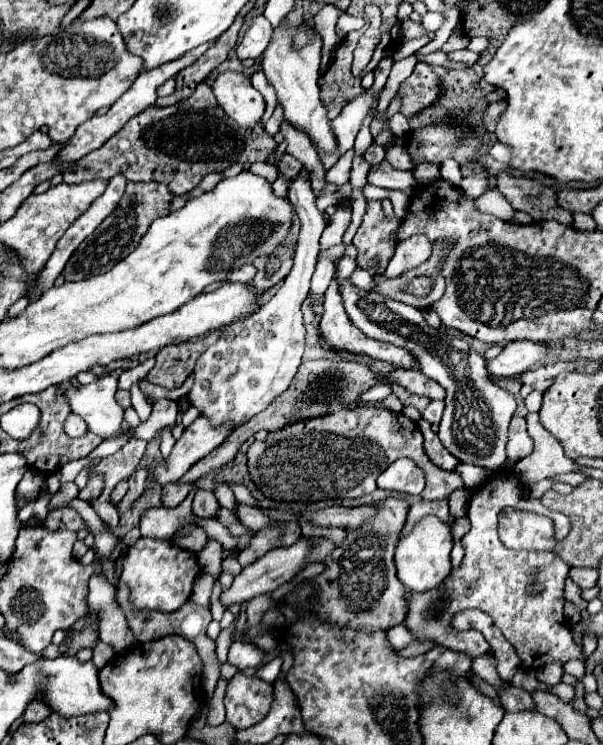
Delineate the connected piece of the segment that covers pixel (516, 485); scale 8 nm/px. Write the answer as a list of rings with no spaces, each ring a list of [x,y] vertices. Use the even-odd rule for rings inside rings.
[[[499,470],[485,484],[473,492],[469,502],[469,520],[471,530],[463,536],[465,558],[459,570],[453,570],[437,588],[427,592],[415,592],[409,600],[409,614],[405,618],[405,628],[415,636],[417,642],[433,642],[437,646],[463,652],[471,658],[491,654],[491,648],[481,632],[455,630],[451,620],[457,612],[467,608],[479,608],[489,614],[495,626],[503,632],[503,636],[513,644],[521,664],[525,668],[543,668],[551,662],[569,662],[571,658],[583,660],[583,648],[573,640],[571,630],[565,626],[563,614],[563,588],[569,566],[553,552],[517,552],[509,550],[501,544],[497,536],[497,516],[503,508],[515,508],[525,512],[535,512],[553,520],[555,538],[563,540],[569,534],[569,518],[561,516],[561,512],[553,512],[545,508],[539,500],[523,498],[525,486],[517,480],[513,472]],[[533,582],[541,582],[545,592],[539,596],[529,596],[527,586]]]

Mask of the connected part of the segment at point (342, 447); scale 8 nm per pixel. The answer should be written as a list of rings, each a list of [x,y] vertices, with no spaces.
[[[343,408],[327,416],[287,424],[281,430],[269,432],[267,440],[253,442],[247,450],[251,480],[263,496],[277,502],[319,502],[371,494],[377,488],[377,476],[397,458],[415,460],[427,474],[423,500],[439,500],[465,486],[457,472],[441,470],[427,458],[423,436],[415,422],[383,408]]]

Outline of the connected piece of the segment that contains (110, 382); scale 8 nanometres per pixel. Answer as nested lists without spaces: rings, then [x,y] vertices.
[[[121,368],[103,376],[103,380],[95,380],[87,386],[65,386],[67,400],[71,404],[71,412],[81,416],[87,422],[87,430],[101,438],[115,438],[123,434],[123,408],[115,402],[117,382],[121,376]]]

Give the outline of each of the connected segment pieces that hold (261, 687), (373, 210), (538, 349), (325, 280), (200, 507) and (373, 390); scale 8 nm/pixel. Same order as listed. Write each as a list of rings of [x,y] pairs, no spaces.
[[[237,672],[225,694],[227,722],[231,722],[235,728],[251,728],[267,716],[271,700],[273,684],[257,676]]]
[[[369,202],[363,222],[353,238],[353,244],[359,250],[357,266],[367,268],[371,264],[373,256],[379,256],[377,272],[385,272],[387,264],[395,252],[395,244],[389,238],[393,238],[393,232],[397,230],[397,226],[399,226],[399,220],[393,220],[393,218],[389,220],[383,214],[381,204]]]
[[[515,340],[505,344],[497,358],[487,360],[487,372],[491,376],[519,376],[521,372],[527,372],[529,366],[541,362],[547,352],[549,348],[543,342]]]
[[[321,258],[321,260],[317,262],[317,270],[315,270],[313,280],[311,280],[309,298],[311,298],[313,302],[317,302],[317,300],[325,294],[331,278],[333,278],[333,262],[331,262],[329,258]]]
[[[199,490],[193,498],[193,512],[199,518],[219,518],[219,502],[213,492]]]
[[[375,384],[375,386],[369,388],[369,392],[361,394],[359,398],[361,398],[363,402],[375,402],[375,400],[383,400],[383,398],[387,398],[389,394],[391,394],[391,388],[389,388],[387,384]]]

